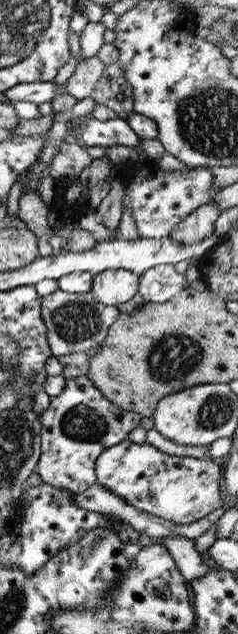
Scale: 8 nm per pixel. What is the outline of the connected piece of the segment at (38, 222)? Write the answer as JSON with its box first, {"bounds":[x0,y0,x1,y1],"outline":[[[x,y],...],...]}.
{"bounds":[18,191,53,258],"outline":[[[38,191],[22,193],[18,201],[18,218],[26,223],[25,229],[34,233],[38,254],[42,258],[53,254],[52,246],[48,243],[51,227],[46,219],[47,212],[48,208],[40,200]]]}

